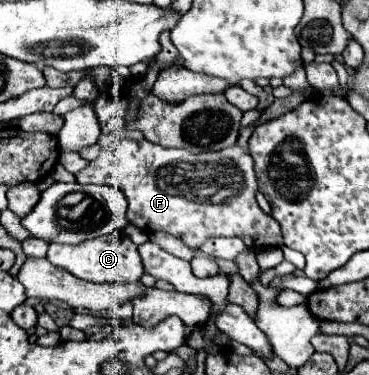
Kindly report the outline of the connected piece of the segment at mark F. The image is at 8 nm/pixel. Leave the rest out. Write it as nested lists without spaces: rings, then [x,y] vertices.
[[[123,138],[103,148],[99,158],[89,162],[75,178],[81,184],[101,184],[121,190],[129,204],[129,224],[147,232],[167,232],[195,250],[213,236],[237,236],[255,250],[283,246],[277,220],[257,206],[253,158],[239,144],[219,152],[193,154],[161,148],[149,140]]]

